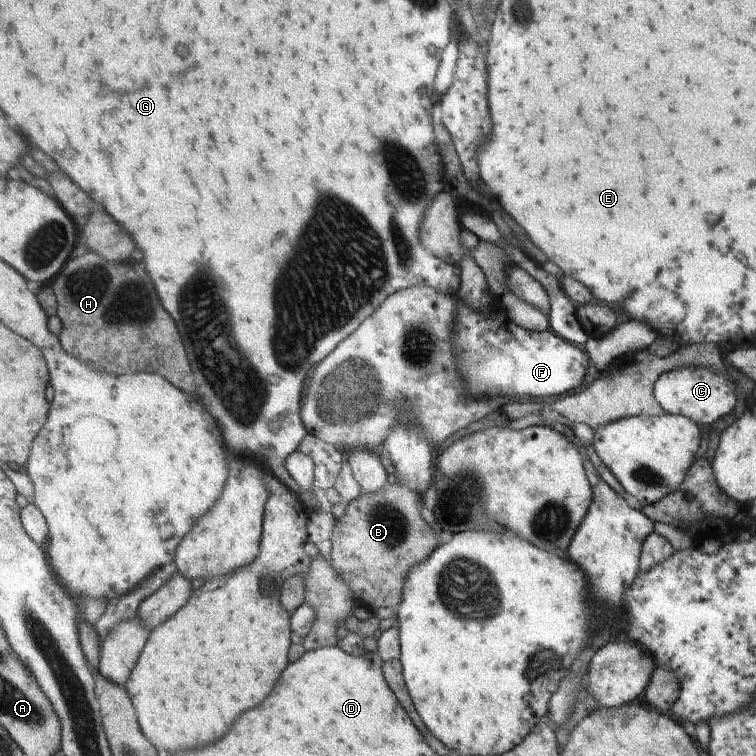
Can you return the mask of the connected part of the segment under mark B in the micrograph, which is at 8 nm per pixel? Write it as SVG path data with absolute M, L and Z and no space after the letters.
M396 481L393 485L390 485L386 489L380 490L379 492L367 493L364 495L361 494L359 498L356 498L353 502L351 502L351 504L349 504L349 506L347 506L345 516L335 520L333 537L331 539L333 544L331 560L334 567L338 570L338 573L344 578L344 581L354 592L354 596L357 598L358 603L364 605L371 611L374 611L379 607L394 607L397 610L400 604L404 601L404 586L406 584L408 574L415 565L419 565L420 563L427 561L431 554L433 554L433 551L437 550L437 547L440 545L438 528L429 526L429 524L423 520L423 516L421 516L421 512L419 512L419 504L417 504L417 502L419 502L417 493L412 491L409 487L406 487Z

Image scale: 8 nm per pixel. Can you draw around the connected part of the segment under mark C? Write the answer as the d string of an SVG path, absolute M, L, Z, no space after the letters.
M707 367L673 369L659 375L652 386L654 399L660 403L665 413L678 414L690 418L694 423L711 424L721 416L729 414L735 406L733 383L728 374L717 375Z

